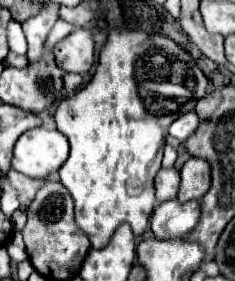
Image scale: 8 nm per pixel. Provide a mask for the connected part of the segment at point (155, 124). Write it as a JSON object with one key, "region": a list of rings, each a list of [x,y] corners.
{"region":[[[112,30],[100,52],[94,78],[78,94],[60,102],[54,114],[56,128],[70,142],[70,156],[58,172],[60,182],[74,198],[76,224],[90,236],[92,248],[104,248],[120,224],[130,224],[134,238],[142,236],[156,208],[154,176],[160,170],[168,126],[176,116],[148,114],[134,86],[136,60],[152,46],[168,54],[176,54],[174,48],[178,48],[162,36],[150,36],[136,44],[130,30]]]}

